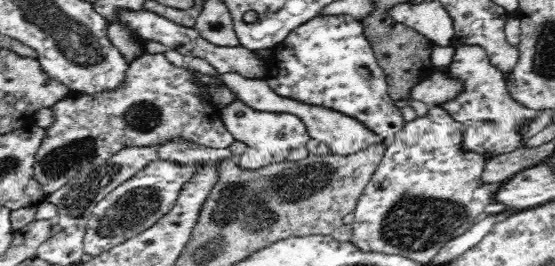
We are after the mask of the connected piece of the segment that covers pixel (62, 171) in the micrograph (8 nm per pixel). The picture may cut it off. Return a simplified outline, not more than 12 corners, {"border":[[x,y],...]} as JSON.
{"border":[[165,53],[119,89],[56,103],[34,164],[46,196],[93,158],[236,141],[200,74]]}

